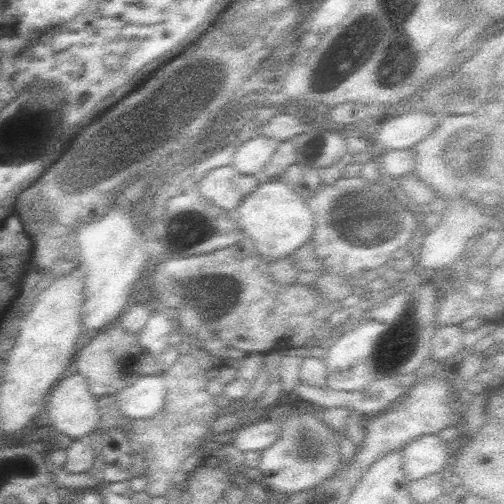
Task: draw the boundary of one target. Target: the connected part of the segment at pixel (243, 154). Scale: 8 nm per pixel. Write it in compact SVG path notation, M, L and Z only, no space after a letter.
M252 138L248 142L244 142L232 162L236 164L236 168L242 172L242 174L256 174L256 172L262 172L264 166L270 162L276 148L280 146L278 140L270 140L270 138Z

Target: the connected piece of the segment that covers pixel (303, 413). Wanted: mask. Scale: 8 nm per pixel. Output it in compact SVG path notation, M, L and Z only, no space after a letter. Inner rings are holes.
M292 410L279 428L279 438L261 455L257 469L259 480L277 495L294 495L324 485L343 464L340 448L343 433L334 432L325 424L318 424L318 414L308 410Z

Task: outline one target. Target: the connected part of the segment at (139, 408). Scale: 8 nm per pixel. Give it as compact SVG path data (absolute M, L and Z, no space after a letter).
M144 376L132 388L124 388L118 396L120 410L132 421L154 418L164 410L166 386L162 376Z

